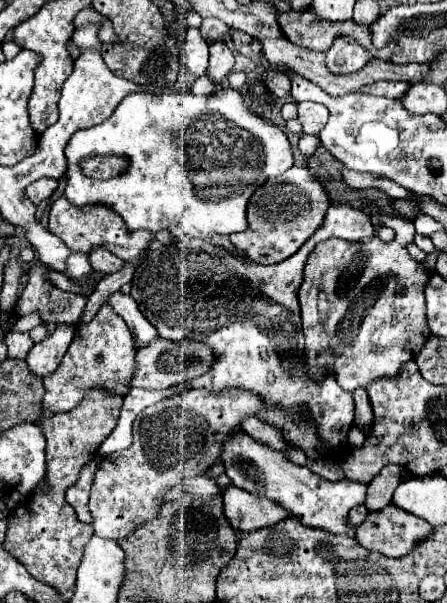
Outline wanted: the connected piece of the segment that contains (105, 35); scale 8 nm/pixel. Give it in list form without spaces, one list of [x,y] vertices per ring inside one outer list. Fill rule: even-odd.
[[[108,19],[104,21],[104,29],[100,29],[100,41],[102,41],[102,43],[106,43],[106,45],[122,43],[122,39],[114,33],[114,29],[112,29],[112,25],[110,25],[110,21],[108,21]]]

